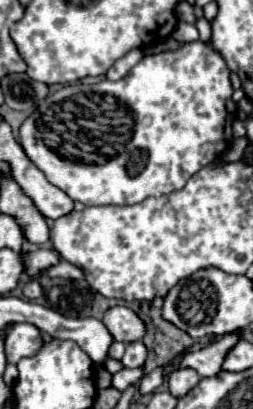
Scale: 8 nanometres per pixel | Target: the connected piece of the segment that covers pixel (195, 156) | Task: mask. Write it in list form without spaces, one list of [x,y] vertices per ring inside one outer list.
[[[190,42],[174,52],[144,56],[128,76],[92,86],[68,84],[50,94],[20,126],[26,156],[44,172],[48,182],[84,206],[132,206],[150,196],[164,196],[186,186],[206,164],[220,158],[232,142],[236,102],[232,102],[230,70],[212,44]]]

